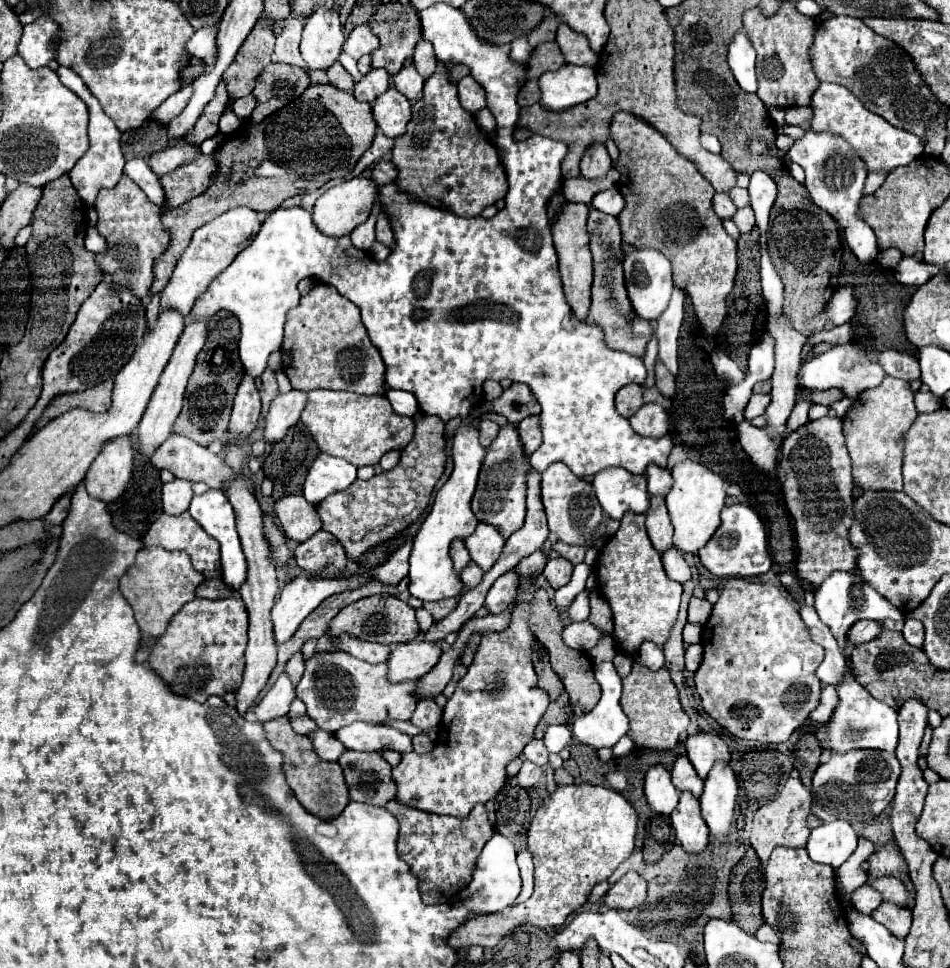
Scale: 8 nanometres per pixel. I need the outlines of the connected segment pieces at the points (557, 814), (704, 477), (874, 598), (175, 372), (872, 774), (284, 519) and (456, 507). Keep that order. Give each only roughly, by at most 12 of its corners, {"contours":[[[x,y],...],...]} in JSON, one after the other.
{"contours":[[[556,786],[527,846],[534,894],[462,924],[458,952],[562,926],[634,850],[616,790]],[[694,460],[672,468],[674,546],[698,554],[720,526],[724,480]],[[834,572],[816,612],[846,660],[856,620],[904,620],[860,574]],[[208,322],[188,324],[136,428],[148,460],[172,434]],[[890,752],[832,754],[812,778],[822,822],[868,822],[900,778]],[[300,494],[276,500],[284,534],[296,542],[322,528],[316,506]],[[477,428],[452,441],[454,472],[436,492],[410,556],[420,600],[458,596],[450,542],[478,524],[470,510],[486,448]]]}

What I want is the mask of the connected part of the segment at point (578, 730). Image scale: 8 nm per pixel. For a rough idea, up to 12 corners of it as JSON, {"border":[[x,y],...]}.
{"border":[[612,662],[596,664],[602,698],[576,718],[572,734],[594,748],[628,734],[622,680]]}

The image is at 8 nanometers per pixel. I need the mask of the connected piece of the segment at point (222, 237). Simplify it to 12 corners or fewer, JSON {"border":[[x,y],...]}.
{"border":[[232,208],[198,228],[162,308],[190,314],[196,298],[252,244],[258,214]]}

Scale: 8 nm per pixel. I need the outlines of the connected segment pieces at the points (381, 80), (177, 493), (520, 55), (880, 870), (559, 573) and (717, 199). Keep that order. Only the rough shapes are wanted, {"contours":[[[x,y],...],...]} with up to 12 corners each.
{"contours":[[[372,70],[354,86],[354,98],[374,102],[390,88],[386,70]],[[180,480],[162,486],[164,512],[180,516],[192,500],[192,482]],[[526,36],[512,42],[510,58],[528,64],[534,48]],[[896,842],[870,854],[872,878],[900,878],[914,898],[908,866]],[[550,558],[542,574],[550,586],[570,582],[574,566],[566,558]],[[716,194],[712,208],[720,220],[738,210],[728,194]]]}

